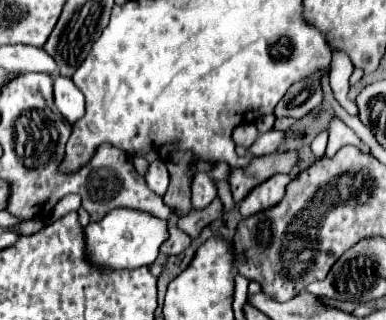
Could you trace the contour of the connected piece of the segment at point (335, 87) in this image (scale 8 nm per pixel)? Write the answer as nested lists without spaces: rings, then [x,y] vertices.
[[[335,49],[333,55],[337,55],[337,63],[333,65],[333,69],[329,73],[329,85],[331,85],[333,95],[350,115],[358,115],[357,105],[349,101],[347,96],[349,92],[349,77],[351,77],[355,67],[353,67],[351,59],[343,51]]]

